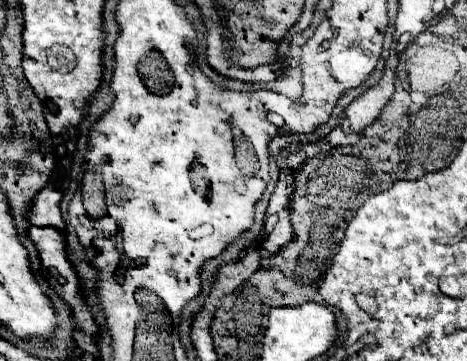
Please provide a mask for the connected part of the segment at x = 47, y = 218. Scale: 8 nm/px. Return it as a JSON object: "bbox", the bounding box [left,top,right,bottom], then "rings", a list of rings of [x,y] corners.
{"bbox":[29,192,65,230],"rings":[[[43,192],[35,196],[35,208],[31,208],[29,224],[31,226],[55,226],[57,230],[65,230],[65,222],[61,210],[57,206],[43,206]]]}

